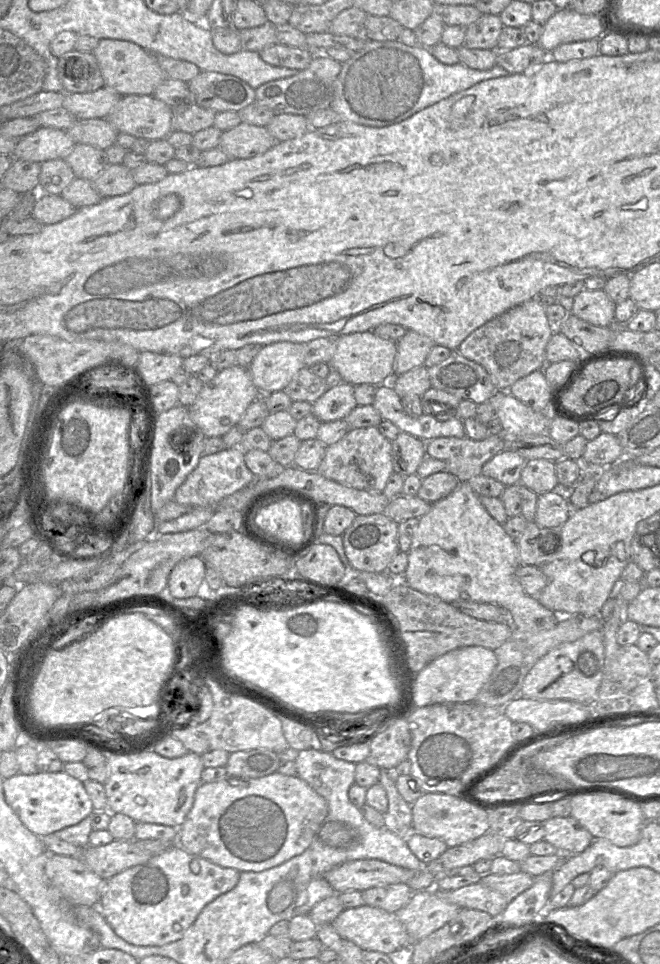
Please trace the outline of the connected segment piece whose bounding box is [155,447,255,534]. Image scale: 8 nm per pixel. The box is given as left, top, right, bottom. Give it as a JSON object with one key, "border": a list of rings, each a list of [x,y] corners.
{"border":[[[239,447],[226,448],[220,452],[203,455],[196,468],[177,488],[174,500],[181,505],[193,505],[192,512],[174,520],[158,522],[155,534],[174,534],[202,528],[216,512],[219,502],[254,481],[255,475],[246,466],[245,453]]]}

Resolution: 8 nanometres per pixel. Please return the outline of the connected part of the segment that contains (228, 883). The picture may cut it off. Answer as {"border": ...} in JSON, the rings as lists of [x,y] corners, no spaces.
{"border":[[[177,844],[151,857],[146,863],[106,880],[98,908],[113,931],[126,942],[136,946],[163,946],[182,939],[207,904],[238,884],[240,873],[189,854]]]}

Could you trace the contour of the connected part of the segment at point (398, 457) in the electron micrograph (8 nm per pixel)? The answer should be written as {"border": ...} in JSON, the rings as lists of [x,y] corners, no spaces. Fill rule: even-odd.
{"border":[[[401,432],[392,441],[392,463],[395,473],[407,477],[416,474],[426,457],[426,442],[413,435]]]}

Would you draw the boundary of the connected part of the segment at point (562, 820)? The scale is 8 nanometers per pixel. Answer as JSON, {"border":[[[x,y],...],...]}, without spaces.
{"border":[[[552,817],[543,822],[544,841],[562,854],[579,854],[594,840],[592,834],[572,817]]]}

